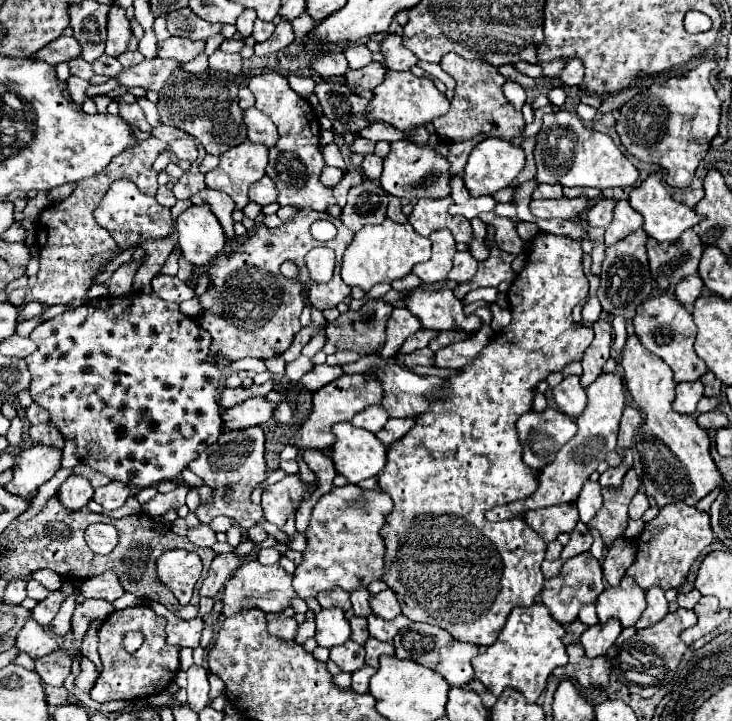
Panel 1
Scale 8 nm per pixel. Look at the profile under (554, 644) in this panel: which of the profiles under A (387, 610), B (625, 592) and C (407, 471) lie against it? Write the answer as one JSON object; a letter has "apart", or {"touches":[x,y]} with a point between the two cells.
{"A":"apart","B":"apart","C":{"touches":[505,622]}}

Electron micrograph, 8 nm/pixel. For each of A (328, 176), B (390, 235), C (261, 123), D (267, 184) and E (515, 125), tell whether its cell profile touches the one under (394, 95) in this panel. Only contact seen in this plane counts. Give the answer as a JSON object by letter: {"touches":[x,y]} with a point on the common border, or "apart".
{"A":"apart","B":"apart","C":"apart","D":"apart","E":{"touches":[443,114]}}

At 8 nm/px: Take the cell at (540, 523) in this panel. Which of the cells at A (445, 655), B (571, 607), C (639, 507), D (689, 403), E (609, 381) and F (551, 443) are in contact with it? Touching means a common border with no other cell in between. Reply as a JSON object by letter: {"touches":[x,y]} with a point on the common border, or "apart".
{"A":"apart","B":"apart","C":"apart","D":"apart","E":{"touches":[547,506]},"F":"apart"}

